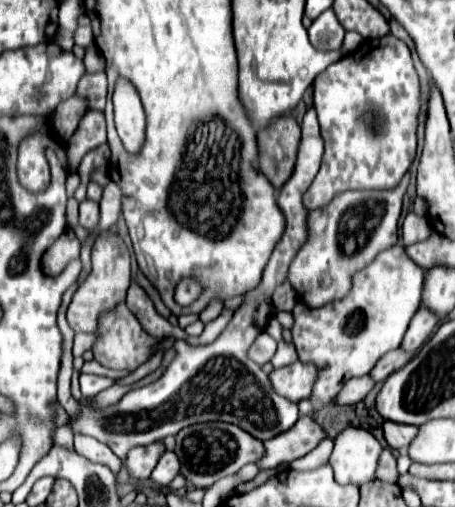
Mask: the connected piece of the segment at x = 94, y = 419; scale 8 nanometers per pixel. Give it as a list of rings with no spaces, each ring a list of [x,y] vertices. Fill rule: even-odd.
[[[309,109],[301,125],[301,147],[299,147],[295,171],[289,183],[285,183],[279,189],[279,197],[277,197],[277,203],[287,219],[287,229],[263,271],[263,279],[259,287],[255,287],[255,291],[249,291],[245,295],[243,305],[233,313],[225,331],[213,343],[191,347],[185,341],[175,341],[173,345],[175,357],[159,381],[141,389],[131,389],[129,393],[123,395],[123,399],[117,405],[107,407],[103,411],[93,409],[85,401],[81,401],[81,415],[79,419],[71,421],[73,433],[91,435],[101,443],[105,443],[119,459],[125,459],[129,449],[137,445],[155,443],[167,435],[177,435],[183,427],[193,423],[225,421],[241,427],[243,431],[251,433],[255,439],[265,441],[287,431],[297,421],[299,417],[297,405],[275,393],[269,377],[255,361],[249,359],[247,353],[249,347],[255,343],[255,339],[265,331],[269,317],[273,315],[269,303],[269,299],[273,299],[273,289],[277,289],[287,279],[291,259],[295,259],[299,247],[303,247],[303,243],[307,241],[309,209],[303,207],[303,193],[315,179],[321,165],[321,157],[323,157],[323,139],[319,135],[319,123],[315,111]]]

